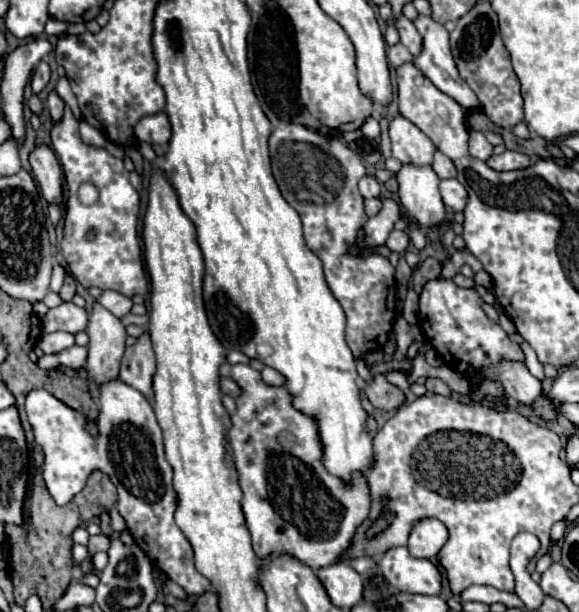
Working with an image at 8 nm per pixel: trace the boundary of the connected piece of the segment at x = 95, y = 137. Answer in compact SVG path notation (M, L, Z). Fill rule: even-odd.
M82 121L82 123L80 123L80 133L82 133L84 141L86 141L86 143L90 143L90 145L96 145L96 147L104 147L104 143L106 143L104 135L102 135L98 129L94 129L92 125L88 125L86 121Z

